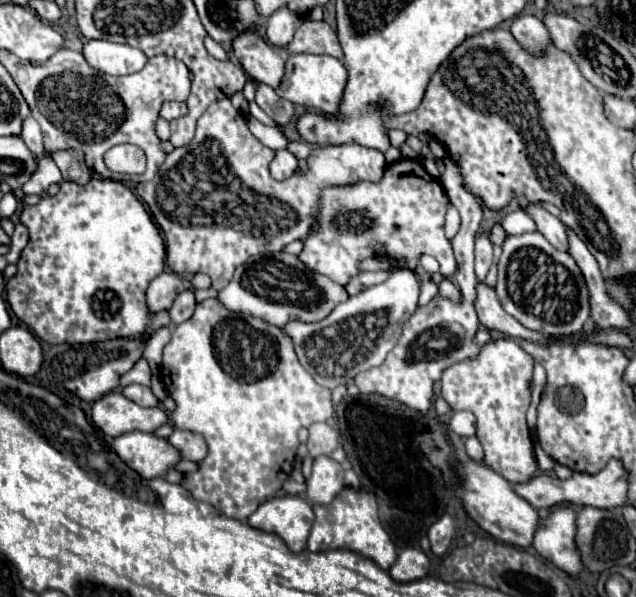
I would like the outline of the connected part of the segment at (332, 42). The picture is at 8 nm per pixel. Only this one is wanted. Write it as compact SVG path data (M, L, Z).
M307 19L297 31L287 47L281 47L287 55L295 53L315 53L315 55L331 55L343 59L343 49L339 45L337 33L325 21Z

